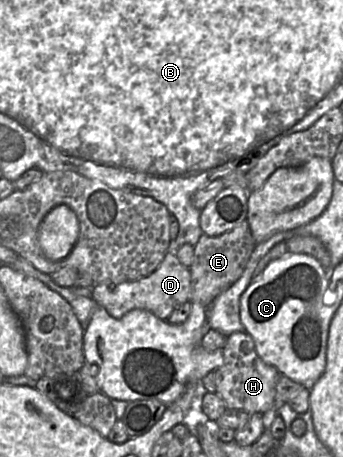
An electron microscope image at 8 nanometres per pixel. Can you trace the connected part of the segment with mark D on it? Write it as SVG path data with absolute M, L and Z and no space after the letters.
M167 253L159 267L150 275L119 284L95 284L91 295L99 306L116 319L131 310L142 309L167 320L177 307L191 301L191 272L189 267L181 264L176 253Z

